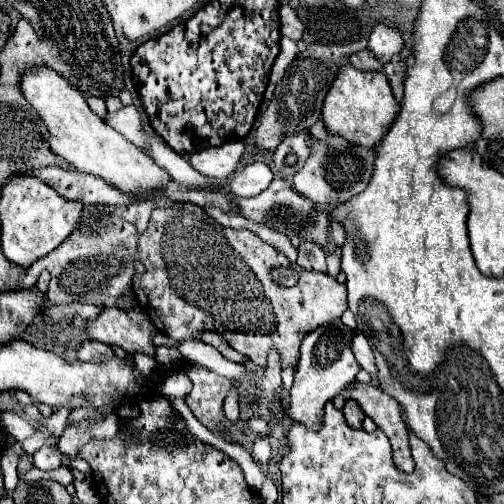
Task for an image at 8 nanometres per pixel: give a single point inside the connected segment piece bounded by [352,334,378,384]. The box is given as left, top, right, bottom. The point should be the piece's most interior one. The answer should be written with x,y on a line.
360,347

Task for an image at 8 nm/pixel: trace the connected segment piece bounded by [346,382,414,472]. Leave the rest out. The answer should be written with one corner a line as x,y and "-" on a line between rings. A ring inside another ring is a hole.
352,382
346,390
348,390
348,396
360,404
366,416
370,416
388,436
392,444
392,456
394,456
396,468
402,472
412,472
414,460
408,446
408,430
406,430
406,424
402,422
398,402
372,384

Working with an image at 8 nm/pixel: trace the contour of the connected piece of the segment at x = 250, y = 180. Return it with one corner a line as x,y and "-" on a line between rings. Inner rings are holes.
250,162
240,166
234,176
228,182
228,190
234,196
242,196
242,198
250,198
260,194
262,190
266,190
272,182
272,170
264,164
264,162

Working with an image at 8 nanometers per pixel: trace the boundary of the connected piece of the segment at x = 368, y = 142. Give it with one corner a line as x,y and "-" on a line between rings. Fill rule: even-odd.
350,64
340,70
342,72
338,72
334,84
330,86
322,108
322,120
326,124
326,130
330,134
342,136
354,146
374,148
396,118
400,104
394,100
388,80
382,72
360,72

